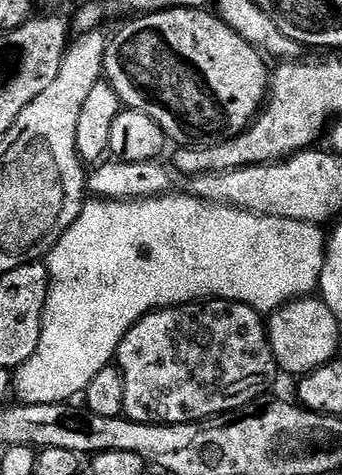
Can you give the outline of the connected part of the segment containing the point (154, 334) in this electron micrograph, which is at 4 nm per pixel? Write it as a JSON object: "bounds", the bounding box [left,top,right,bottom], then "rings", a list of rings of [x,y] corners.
{"bounds":[117,298,281,424],"rings":[[[214,298],[208,299],[206,302],[192,302],[180,304],[174,308],[156,310],[140,318],[129,330],[129,334],[125,334],[125,338],[121,342],[117,353],[117,367],[122,372],[125,382],[123,416],[142,424],[192,424],[212,416],[221,416],[224,412],[246,409],[252,402],[260,399],[258,396],[274,382],[275,375],[280,375],[281,372],[279,365],[275,363],[275,355],[271,352],[271,343],[267,340],[267,325],[264,317],[260,313],[254,312],[249,306],[238,304],[236,300]]]}

